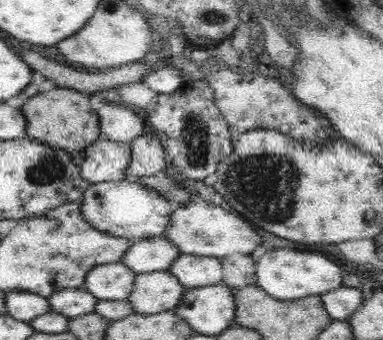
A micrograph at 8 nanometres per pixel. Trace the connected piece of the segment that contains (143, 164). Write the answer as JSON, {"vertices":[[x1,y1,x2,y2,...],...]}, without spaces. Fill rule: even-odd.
{"vertices":[[147,131,129,142,131,159,126,169,125,178,138,183,138,178,152,176,165,170,166,150,160,135]]}

